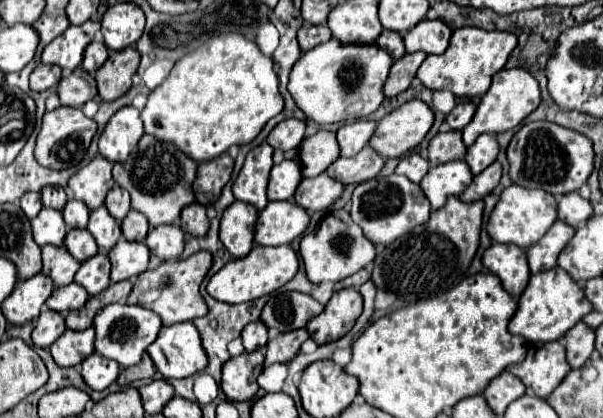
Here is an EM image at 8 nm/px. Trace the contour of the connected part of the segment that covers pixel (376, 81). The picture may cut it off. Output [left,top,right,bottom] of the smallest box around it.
[288,38,394,124]

